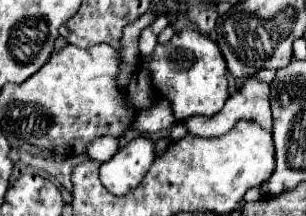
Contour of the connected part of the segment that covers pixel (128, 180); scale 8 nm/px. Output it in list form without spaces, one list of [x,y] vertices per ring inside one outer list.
[[[140,136],[122,146],[112,160],[100,164],[100,180],[108,192],[124,196],[140,184],[154,158],[154,142]]]

